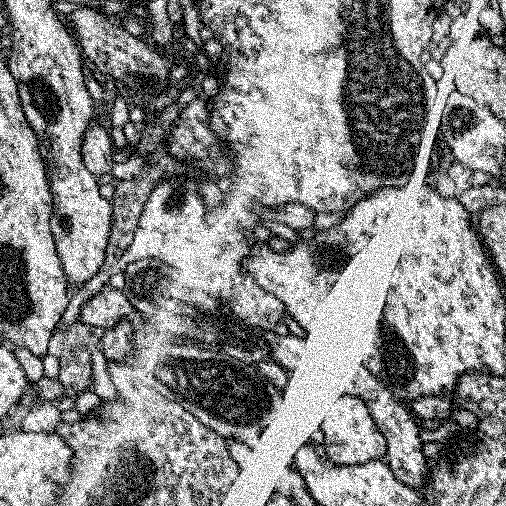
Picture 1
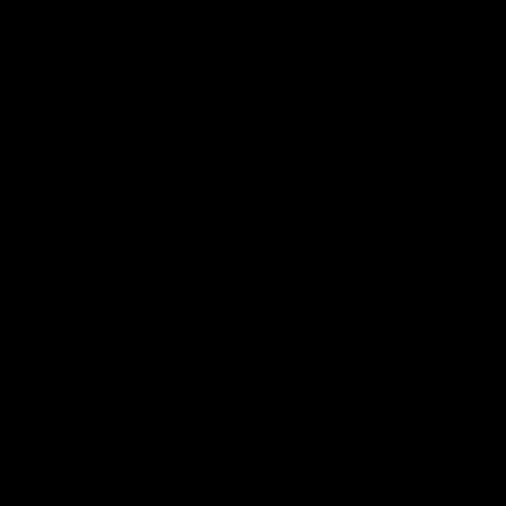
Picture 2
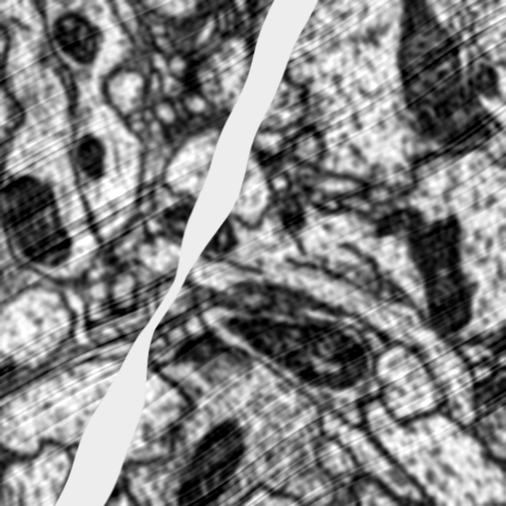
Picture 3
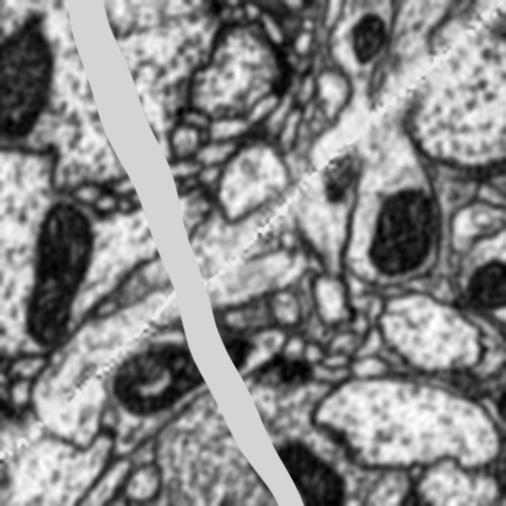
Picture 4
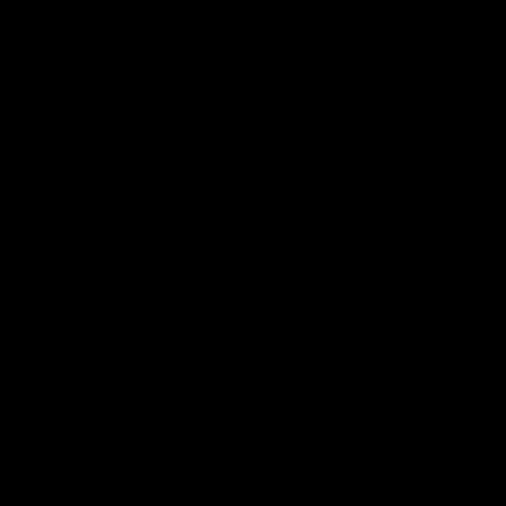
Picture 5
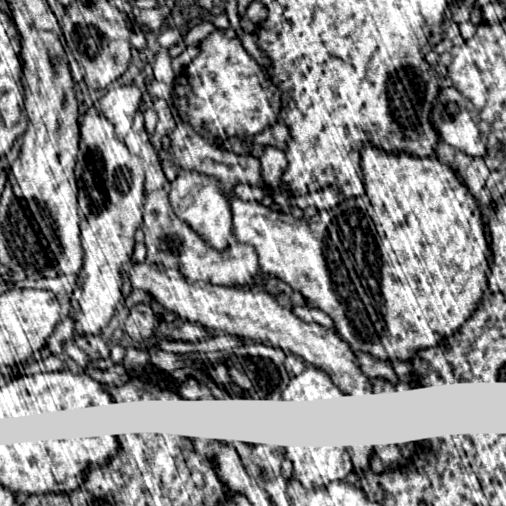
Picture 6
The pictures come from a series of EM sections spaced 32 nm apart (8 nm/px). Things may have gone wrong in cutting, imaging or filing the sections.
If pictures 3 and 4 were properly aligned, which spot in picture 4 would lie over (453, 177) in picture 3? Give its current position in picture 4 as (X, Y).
(16, 177)

